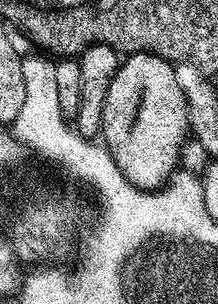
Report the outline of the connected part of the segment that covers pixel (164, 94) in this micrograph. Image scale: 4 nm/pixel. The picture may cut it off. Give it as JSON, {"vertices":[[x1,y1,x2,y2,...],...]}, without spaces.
{"vertices":[[152,53,124,56,117,75,113,75,113,83,109,83,109,95,105,95,101,141,125,179,139,189,154,191,163,188,180,168,183,143,188,137,187,101,177,83,175,65]]}

